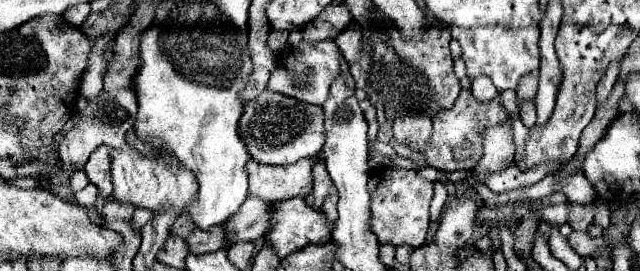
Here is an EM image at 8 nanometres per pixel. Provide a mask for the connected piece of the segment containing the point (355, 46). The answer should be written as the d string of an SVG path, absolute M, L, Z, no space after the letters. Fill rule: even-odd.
M353 21L353 27L347 27L337 39L335 39L335 45L341 49L343 57L353 63L357 57L359 57L359 49L361 49L361 29L359 25Z

